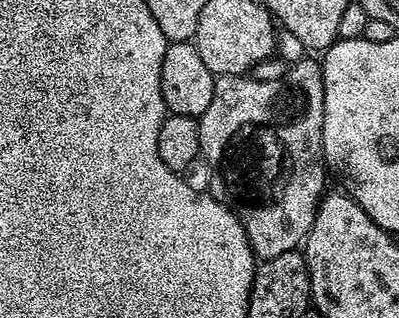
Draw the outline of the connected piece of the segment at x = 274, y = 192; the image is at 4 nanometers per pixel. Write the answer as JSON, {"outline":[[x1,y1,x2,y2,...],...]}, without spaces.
{"outline":[[301,60,289,68,286,76,278,80,256,80,253,74,242,74,240,76,219,76,214,79,213,93,211,94,211,106,197,120,199,126,199,142,201,143,201,156,203,160,213,167,213,176,217,179,219,187,225,191,224,199,228,201,237,217,240,218,245,233,249,239,249,245,254,257,258,261,279,258,279,254,287,254,300,249,305,243,305,235,311,230,315,220,317,206,321,203,321,197,327,191,325,176,325,157,321,155,321,139,323,138,323,74,320,63,314,60]]}

